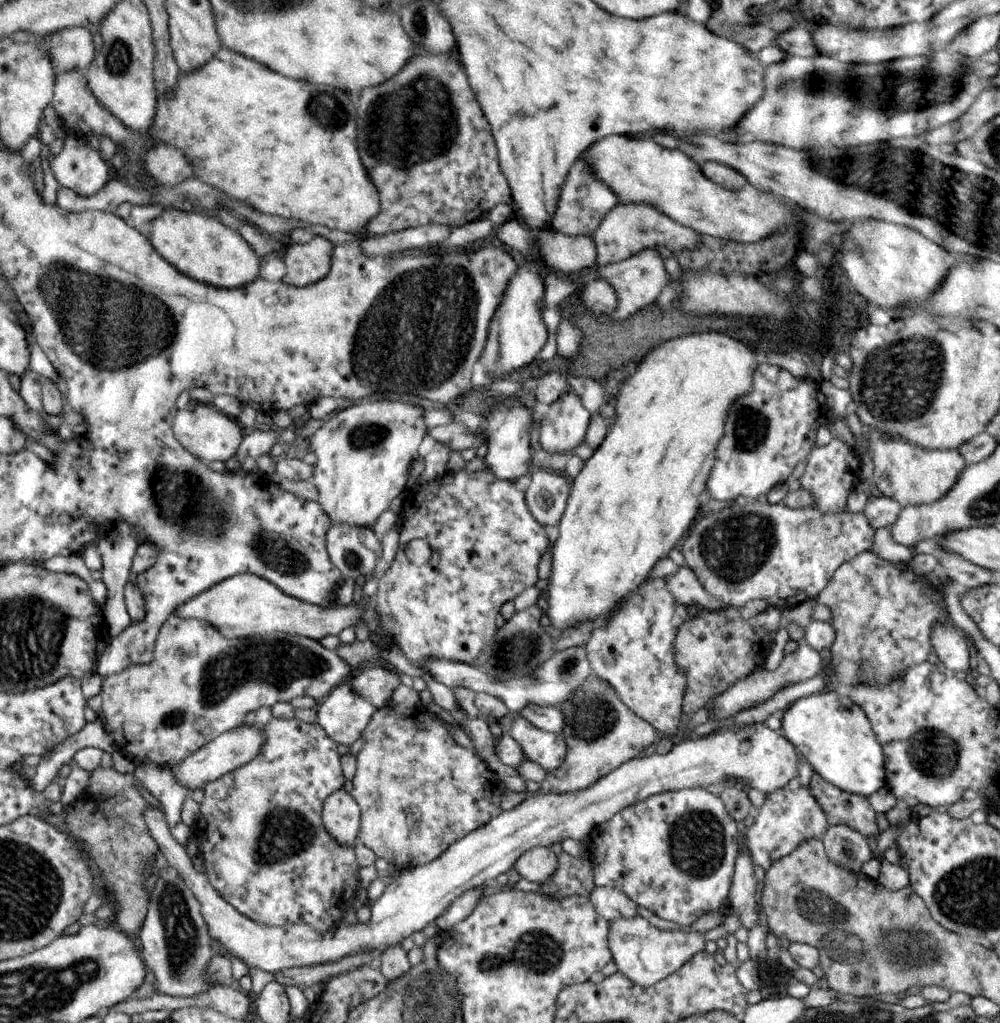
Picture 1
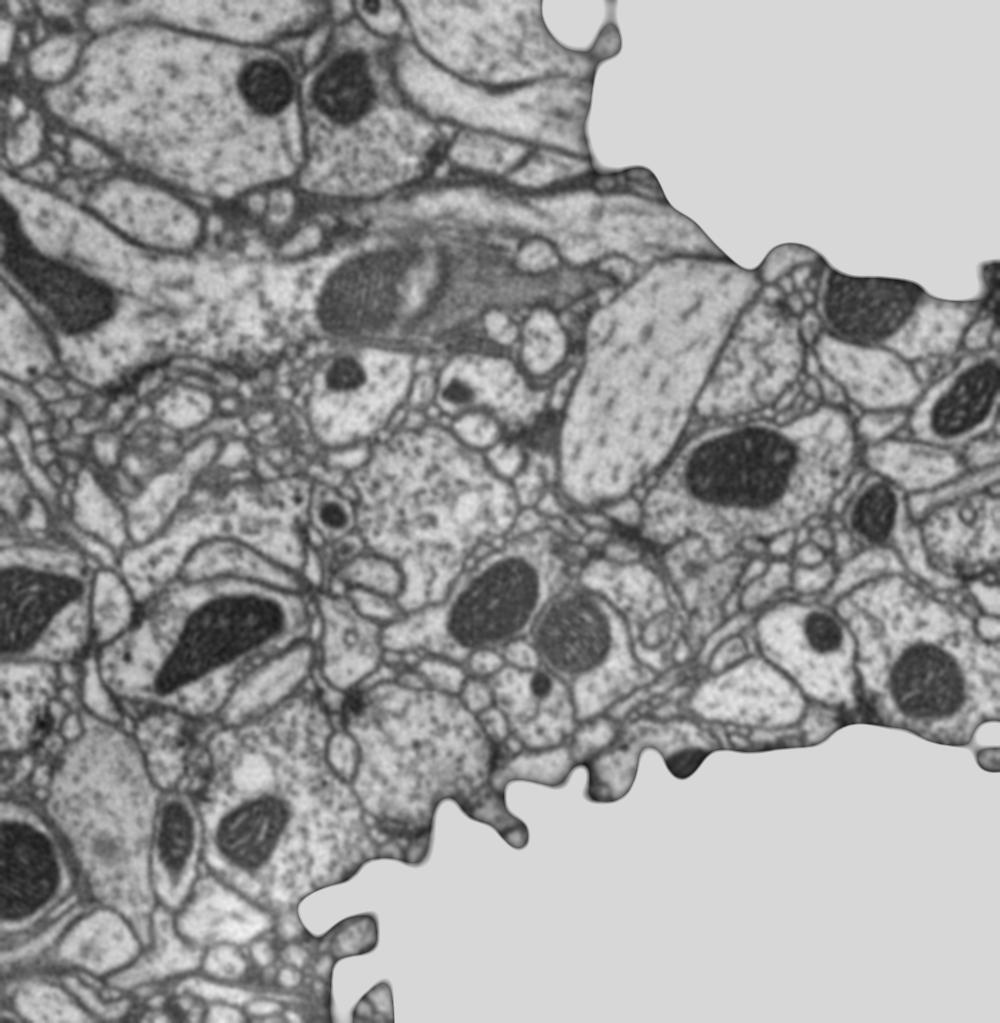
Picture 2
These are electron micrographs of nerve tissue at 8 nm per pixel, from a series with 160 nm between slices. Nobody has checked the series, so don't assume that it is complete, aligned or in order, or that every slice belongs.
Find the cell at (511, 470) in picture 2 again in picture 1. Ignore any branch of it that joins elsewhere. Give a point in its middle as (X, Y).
(546, 494)

